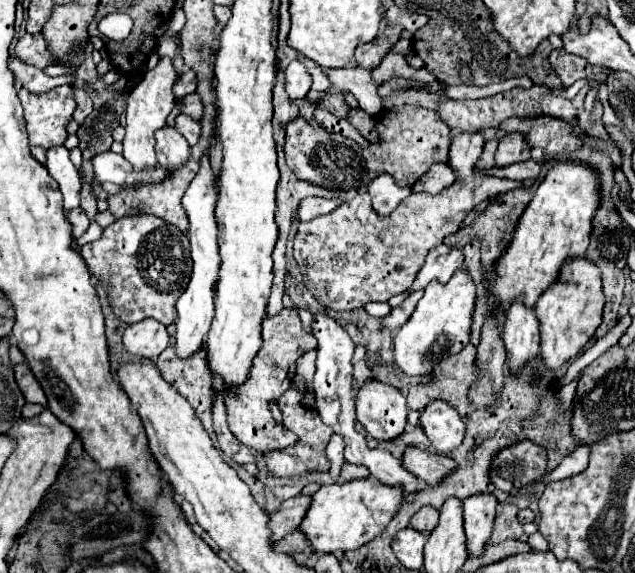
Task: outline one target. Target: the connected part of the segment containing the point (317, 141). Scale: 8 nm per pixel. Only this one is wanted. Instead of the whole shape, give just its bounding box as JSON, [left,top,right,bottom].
[285,106,451,190]

